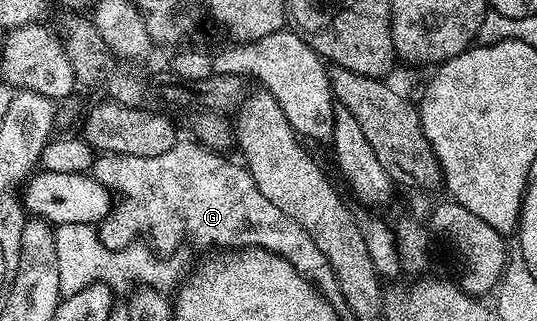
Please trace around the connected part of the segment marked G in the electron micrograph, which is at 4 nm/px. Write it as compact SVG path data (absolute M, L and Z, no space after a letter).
M178 140L171 151L163 151L163 155L150 157L136 157L135 155L119 155L118 153L101 153L94 156L91 176L103 187L107 187L115 200L109 213L99 223L99 232L102 243L108 248L119 249L128 244L144 239L152 246L153 252L160 255L170 255L184 246L186 242L198 250L220 247L222 250L231 249L266 249L268 253L279 255L287 259L302 275L326 298L333 299L340 294L341 288L337 277L333 273L331 263L315 247L315 241L291 215L283 215L275 203L270 203L259 191L255 179L250 175L244 164L228 161L220 157L220 152L210 146L198 143L196 140Z

